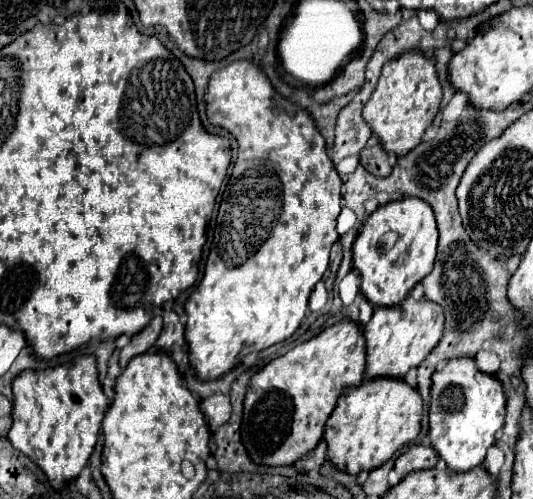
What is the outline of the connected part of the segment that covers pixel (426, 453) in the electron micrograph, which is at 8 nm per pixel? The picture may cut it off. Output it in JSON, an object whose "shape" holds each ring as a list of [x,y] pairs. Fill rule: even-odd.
{"shape":[[[412,444],[404,454],[398,456],[394,470],[400,474],[400,478],[404,478],[410,472],[434,468],[436,462],[438,462],[438,456],[436,456],[434,448],[422,446],[422,444]]]}

